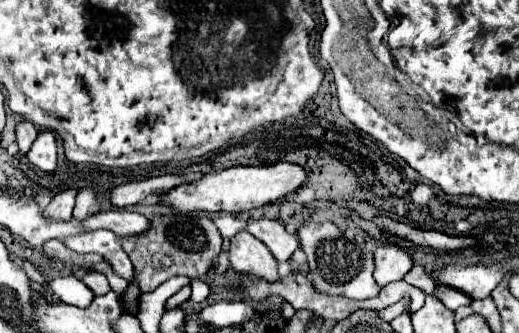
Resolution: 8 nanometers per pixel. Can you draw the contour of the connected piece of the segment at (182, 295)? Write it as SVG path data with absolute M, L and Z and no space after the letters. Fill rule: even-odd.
M182 288L182 290L178 290L178 292L166 302L166 308L172 310L172 308L176 308L176 306L188 302L188 298L190 298L190 290L188 290L188 288Z

